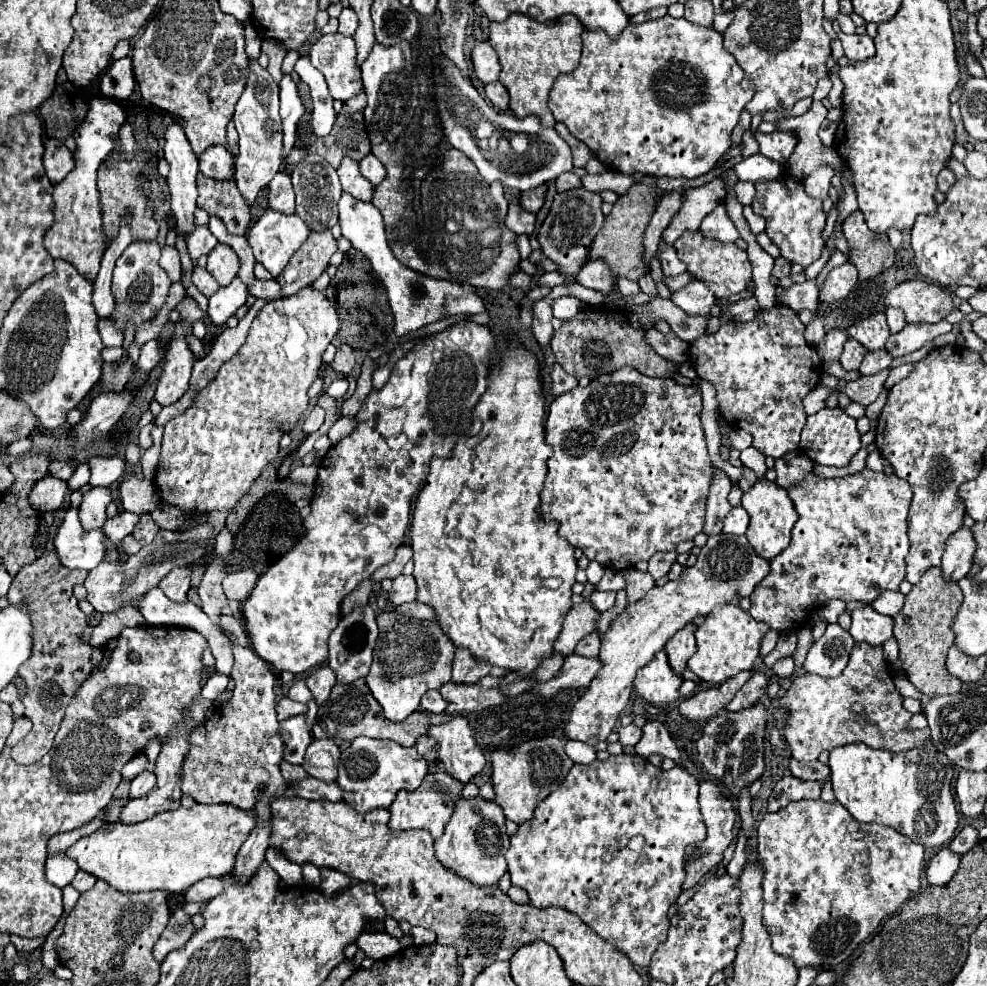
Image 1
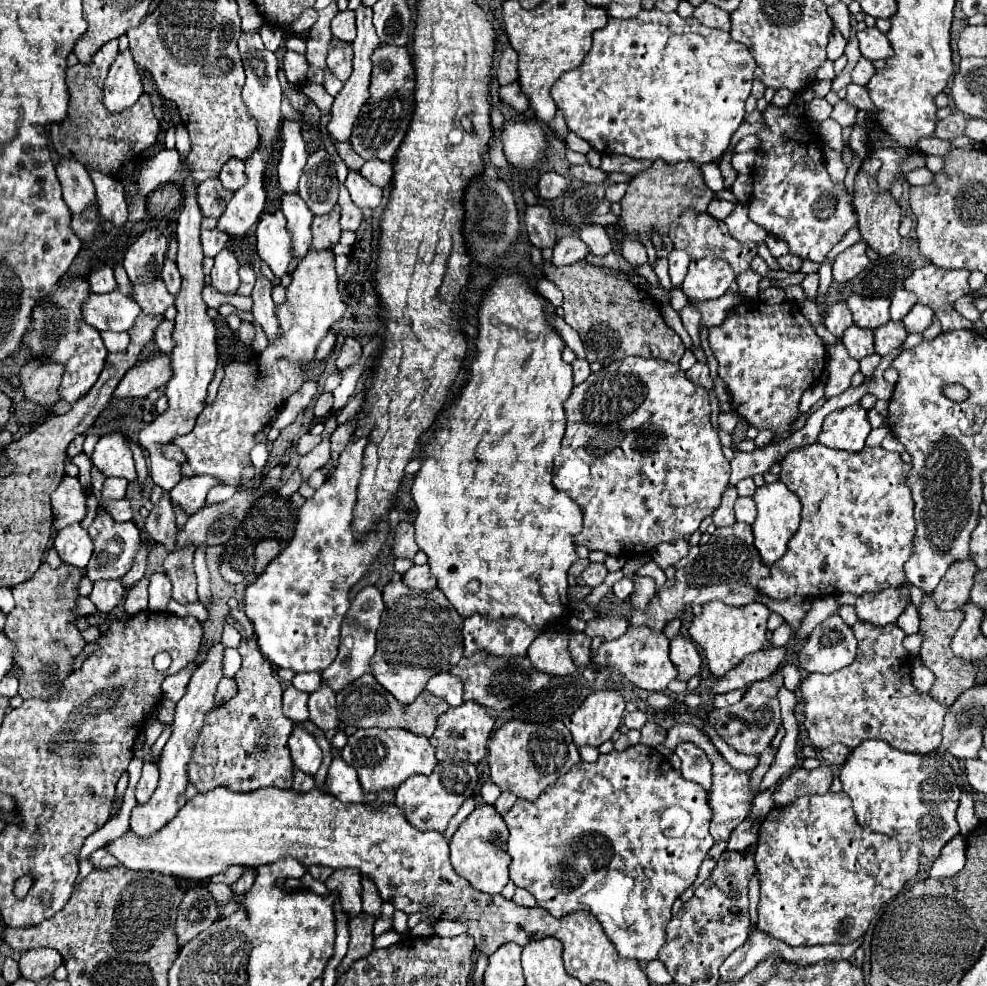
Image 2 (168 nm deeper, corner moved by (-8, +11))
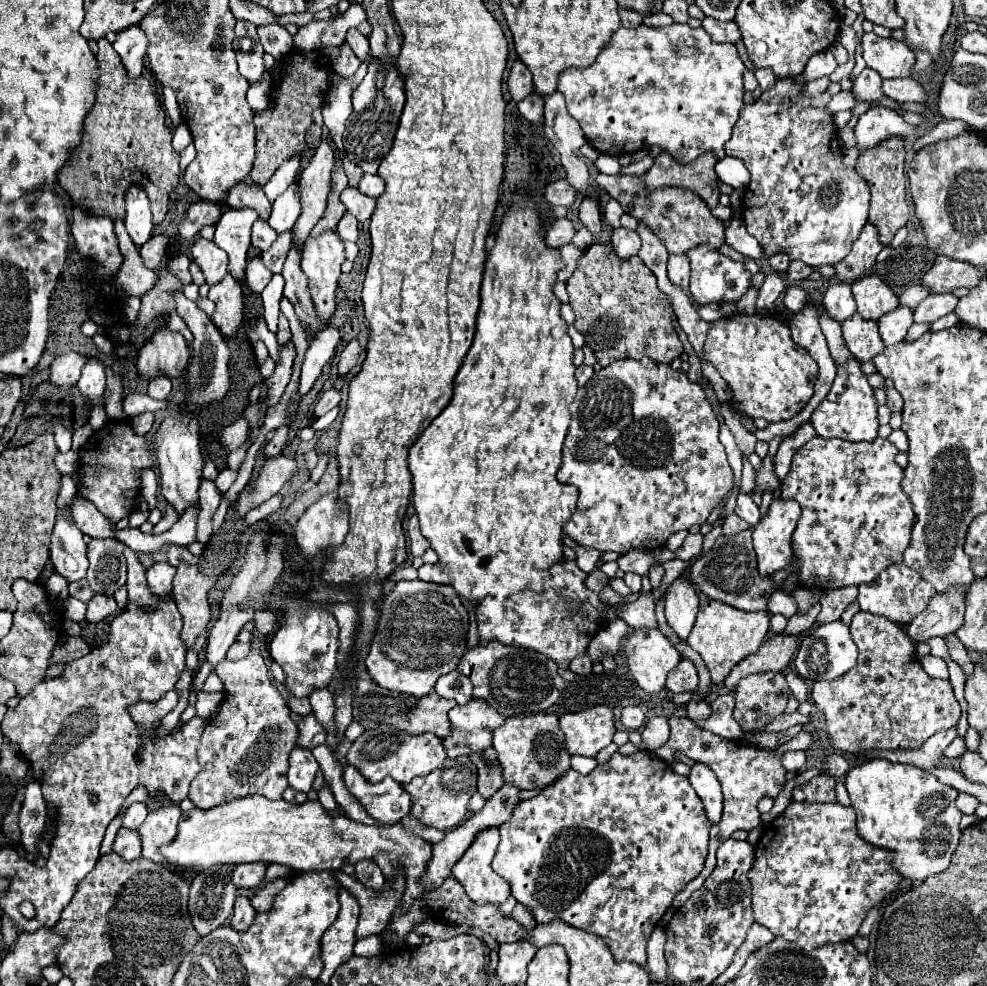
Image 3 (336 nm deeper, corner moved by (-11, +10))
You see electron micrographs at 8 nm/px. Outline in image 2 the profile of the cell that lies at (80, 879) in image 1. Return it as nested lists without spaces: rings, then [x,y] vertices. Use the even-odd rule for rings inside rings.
[[[98,848],[94,854],[90,854],[90,862],[94,864],[94,868],[100,868],[100,870],[118,864],[118,862],[116,862],[104,848]]]

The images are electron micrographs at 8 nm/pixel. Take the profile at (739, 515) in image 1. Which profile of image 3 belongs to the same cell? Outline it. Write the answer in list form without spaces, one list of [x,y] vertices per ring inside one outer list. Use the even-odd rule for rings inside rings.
[[[739,493],[739,495],[737,495],[735,513],[737,513],[741,519],[745,519],[749,525],[753,525],[753,527],[755,527],[755,525],[759,523],[759,519],[761,519],[759,507],[753,503],[751,495],[747,495],[747,493]]]

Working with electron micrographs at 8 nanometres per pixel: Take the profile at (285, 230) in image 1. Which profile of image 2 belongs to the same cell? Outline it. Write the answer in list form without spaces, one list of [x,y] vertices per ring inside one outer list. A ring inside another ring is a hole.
[[[282,210],[262,214],[256,228],[256,238],[258,238],[256,248],[260,258],[272,268],[276,280],[280,282],[280,276],[286,274],[286,268],[292,260],[292,246],[294,246]]]

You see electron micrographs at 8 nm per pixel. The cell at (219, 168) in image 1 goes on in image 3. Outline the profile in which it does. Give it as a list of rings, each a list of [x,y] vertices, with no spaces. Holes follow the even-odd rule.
[[[237,183],[229,195],[227,195],[227,205],[233,209],[255,209],[259,219],[267,219],[271,215],[271,201],[263,193],[259,185],[247,185],[247,183]]]

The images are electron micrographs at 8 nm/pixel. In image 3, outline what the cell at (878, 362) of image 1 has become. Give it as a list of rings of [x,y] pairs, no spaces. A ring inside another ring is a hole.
[[[897,307],[879,319],[879,333],[885,345],[897,345],[905,339],[909,327],[913,325],[913,311],[909,307]]]

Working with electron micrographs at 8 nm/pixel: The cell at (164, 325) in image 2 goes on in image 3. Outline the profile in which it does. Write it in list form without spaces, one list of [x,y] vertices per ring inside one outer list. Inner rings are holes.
[[[171,311],[171,313],[169,313],[169,329],[171,329],[171,331],[181,333],[181,335],[185,337],[185,341],[187,341],[187,343],[191,343],[191,341],[193,341],[193,335],[191,335],[189,327],[187,327],[187,325],[185,325],[185,321],[177,315],[177,311]]]

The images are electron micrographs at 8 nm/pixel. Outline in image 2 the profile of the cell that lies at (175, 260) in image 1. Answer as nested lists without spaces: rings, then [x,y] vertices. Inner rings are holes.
[[[166,258],[166,262],[164,262],[162,280],[164,280],[168,292],[176,296],[178,290],[180,290],[180,284],[182,284],[182,274],[180,274],[180,270],[178,270],[178,264],[176,264],[174,260],[170,260],[170,258]]]

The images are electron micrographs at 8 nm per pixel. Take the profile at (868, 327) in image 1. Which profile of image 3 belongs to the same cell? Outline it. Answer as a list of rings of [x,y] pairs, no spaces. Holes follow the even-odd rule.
[[[867,275],[853,281],[853,297],[857,301],[857,313],[863,319],[879,319],[885,313],[897,309],[897,295],[877,275]]]

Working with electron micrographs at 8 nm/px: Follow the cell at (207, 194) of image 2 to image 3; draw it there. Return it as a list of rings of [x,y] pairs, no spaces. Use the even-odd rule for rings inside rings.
[[[209,201],[193,203],[187,211],[187,219],[177,225],[177,231],[183,239],[189,241],[201,231],[201,227],[213,225],[219,217],[221,217],[221,209],[217,203],[209,203]]]

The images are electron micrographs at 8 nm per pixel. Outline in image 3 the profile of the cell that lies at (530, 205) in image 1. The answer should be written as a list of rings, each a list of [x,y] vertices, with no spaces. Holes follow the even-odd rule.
[[[559,179],[555,183],[549,183],[545,189],[545,199],[551,205],[561,205],[561,207],[571,207],[577,201],[577,191],[567,179]]]

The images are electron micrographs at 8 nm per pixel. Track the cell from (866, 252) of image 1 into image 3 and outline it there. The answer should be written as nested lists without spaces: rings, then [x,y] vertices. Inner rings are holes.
[[[895,135],[889,137],[881,143],[877,143],[871,149],[859,151],[857,159],[857,173],[869,183],[871,189],[871,209],[869,209],[869,221],[877,227],[879,239],[883,245],[889,245],[895,233],[907,225],[909,221],[909,205],[905,199],[905,173],[903,173],[903,163],[905,163],[905,139]]]

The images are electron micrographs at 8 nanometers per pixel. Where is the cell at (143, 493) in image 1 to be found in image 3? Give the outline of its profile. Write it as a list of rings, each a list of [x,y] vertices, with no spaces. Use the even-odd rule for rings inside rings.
[[[167,503],[163,517],[158,522],[158,524],[154,526],[153,535],[160,535],[165,531],[169,530],[177,520],[178,520],[178,515],[175,509],[173,509],[173,507],[171,507],[171,505]]]

